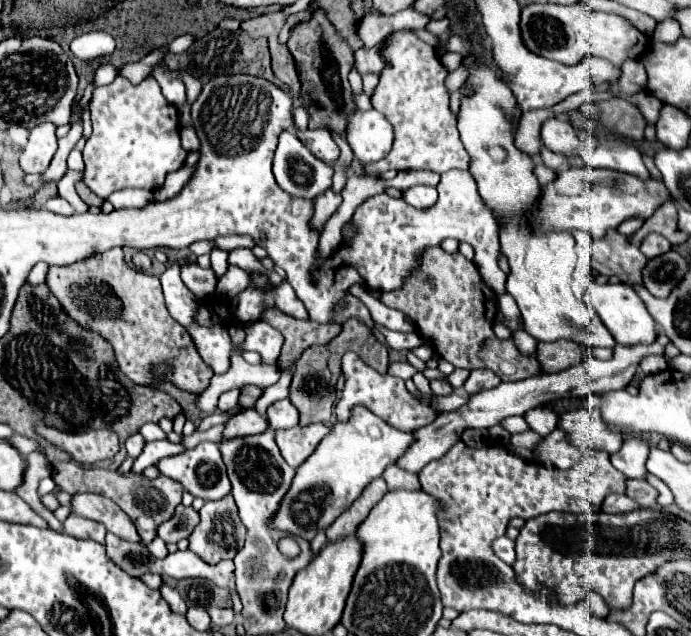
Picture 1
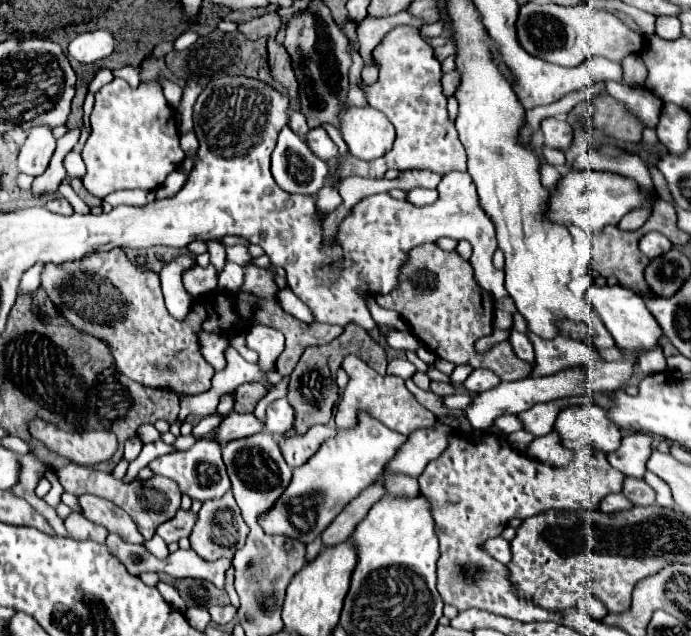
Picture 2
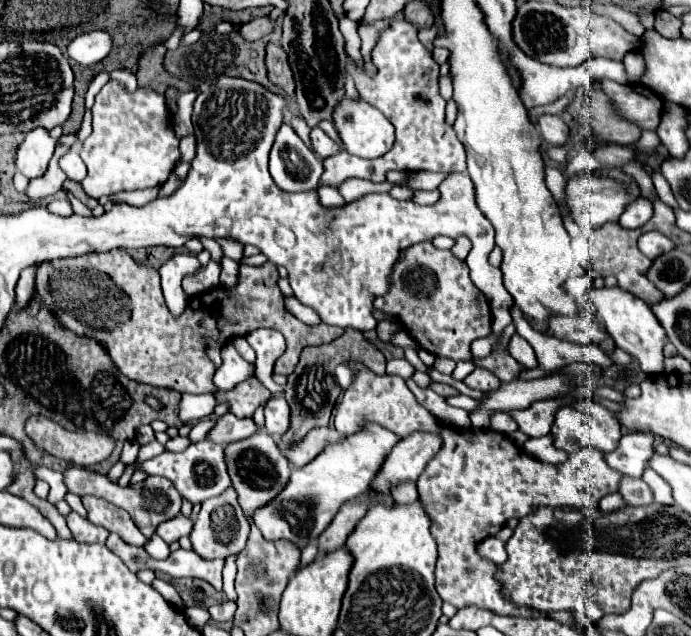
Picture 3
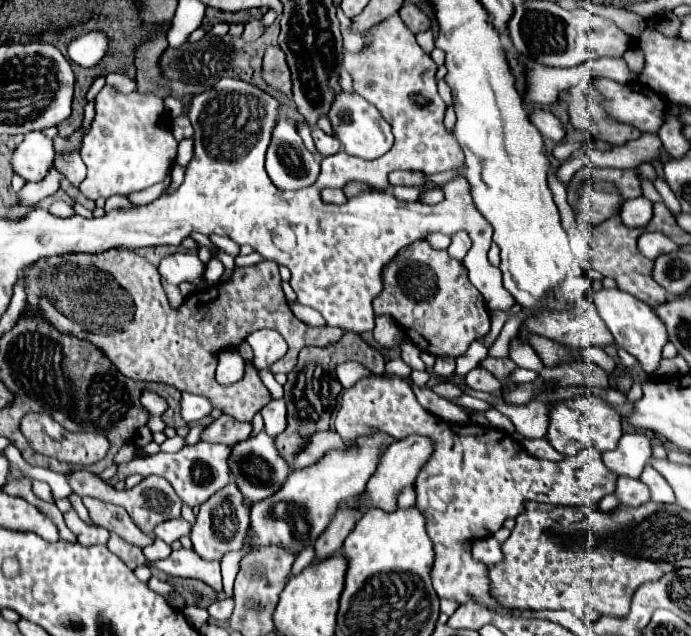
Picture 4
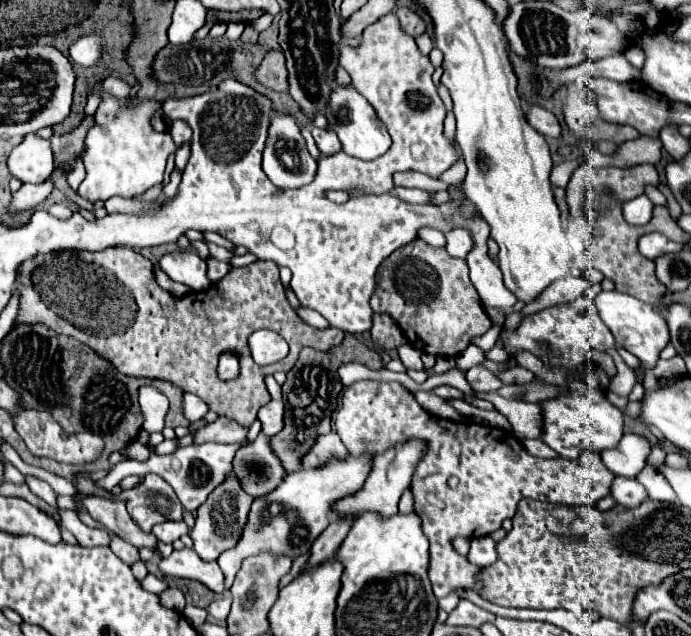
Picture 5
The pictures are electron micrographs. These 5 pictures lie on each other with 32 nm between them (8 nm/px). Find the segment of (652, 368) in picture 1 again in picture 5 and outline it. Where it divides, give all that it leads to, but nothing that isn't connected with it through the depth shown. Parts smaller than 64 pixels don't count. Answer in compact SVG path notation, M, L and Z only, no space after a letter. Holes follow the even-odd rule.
M602 290L596 296L596 308L600 312L600 318L610 328L610 332L616 338L616 344L626 348L630 354L634 354L644 368L654 368L662 348L670 342L670 334L668 334L668 326L662 320L660 312L654 310L650 304L644 304L640 300L636 300L634 296L628 296L624 292L606 292Z

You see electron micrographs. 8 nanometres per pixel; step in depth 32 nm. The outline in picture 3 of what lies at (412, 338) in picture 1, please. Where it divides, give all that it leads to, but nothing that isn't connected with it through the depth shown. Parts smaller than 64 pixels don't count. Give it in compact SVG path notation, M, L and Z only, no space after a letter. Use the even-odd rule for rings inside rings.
M400 330L391 339L391 344L397 347L405 348L406 346L416 348L417 344L405 330Z

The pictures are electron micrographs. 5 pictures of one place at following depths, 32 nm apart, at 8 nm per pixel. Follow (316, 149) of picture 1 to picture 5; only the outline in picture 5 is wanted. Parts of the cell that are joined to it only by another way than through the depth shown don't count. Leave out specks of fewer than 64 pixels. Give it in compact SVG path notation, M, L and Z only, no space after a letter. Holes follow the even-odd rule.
M312 128L312 136L316 140L316 146L320 150L322 156L330 156L330 154L336 154L340 152L342 144L338 140L338 136L332 132L332 130L322 130L322 128Z

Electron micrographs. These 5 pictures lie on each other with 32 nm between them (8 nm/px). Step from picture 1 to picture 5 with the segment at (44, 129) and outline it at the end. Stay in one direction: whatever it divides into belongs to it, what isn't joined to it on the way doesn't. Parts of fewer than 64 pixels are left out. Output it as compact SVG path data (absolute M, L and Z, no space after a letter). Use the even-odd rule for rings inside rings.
M28 134L8 158L10 174L22 182L40 184L54 170L54 154L50 142L38 134Z

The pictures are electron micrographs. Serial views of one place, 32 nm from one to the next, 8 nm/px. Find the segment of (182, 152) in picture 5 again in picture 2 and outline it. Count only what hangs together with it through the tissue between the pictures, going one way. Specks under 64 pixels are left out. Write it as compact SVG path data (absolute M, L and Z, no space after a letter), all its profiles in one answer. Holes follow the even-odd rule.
M189 131L180 135L180 147L184 150L186 158L196 155L199 142L194 131Z

